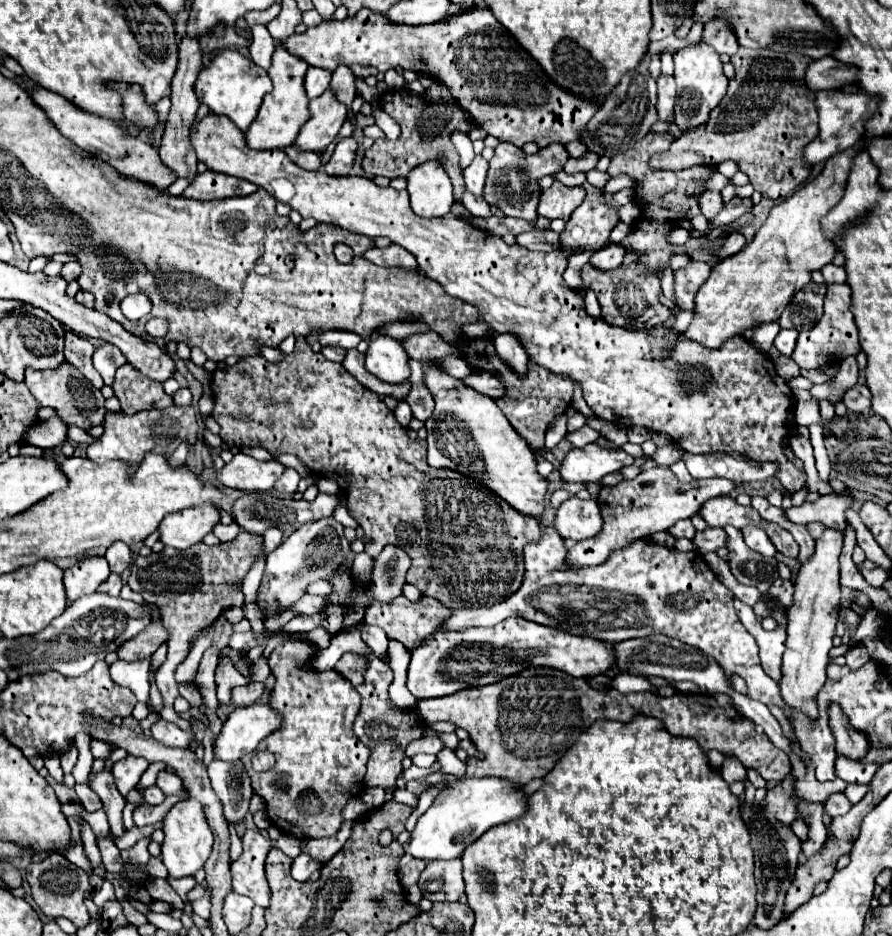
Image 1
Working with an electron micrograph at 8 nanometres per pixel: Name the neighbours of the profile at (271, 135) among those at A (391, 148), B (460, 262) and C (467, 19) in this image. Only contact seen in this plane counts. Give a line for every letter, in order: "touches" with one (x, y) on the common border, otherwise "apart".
A: apart
B: touches (259, 149)
C: touches (293, 54)

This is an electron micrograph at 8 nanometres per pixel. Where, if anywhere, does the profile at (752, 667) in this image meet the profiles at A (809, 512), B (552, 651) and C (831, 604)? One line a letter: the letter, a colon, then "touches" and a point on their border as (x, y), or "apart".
A: apart
B: touches (533, 622)
C: touches (781, 697)

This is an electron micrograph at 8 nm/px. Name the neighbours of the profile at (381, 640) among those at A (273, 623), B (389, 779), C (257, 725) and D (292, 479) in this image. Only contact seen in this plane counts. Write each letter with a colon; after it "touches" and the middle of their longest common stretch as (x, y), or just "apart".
A: apart
B: touches (381, 658)
C: apart
D: apart

